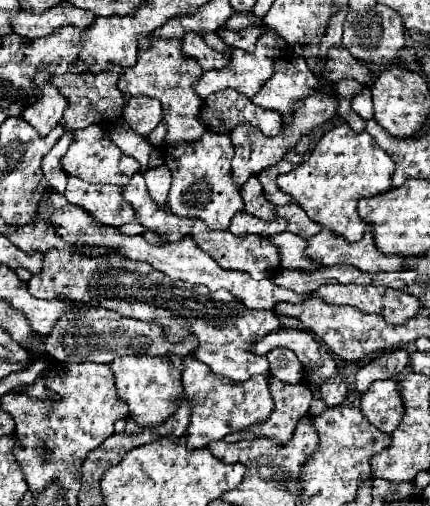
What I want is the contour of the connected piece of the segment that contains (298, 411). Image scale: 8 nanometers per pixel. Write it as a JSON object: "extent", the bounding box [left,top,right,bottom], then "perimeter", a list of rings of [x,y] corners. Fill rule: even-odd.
{"extent":[224,376,312,442],"perimeter":[[[270,376],[270,394],[274,398],[274,410],[270,414],[270,420],[250,426],[250,430],[238,430],[228,434],[224,440],[226,442],[238,442],[238,440],[250,440],[261,436],[276,438],[278,442],[286,442],[298,418],[308,414],[310,402],[312,402],[312,392],[306,384],[286,384],[278,380],[276,376]]]}

